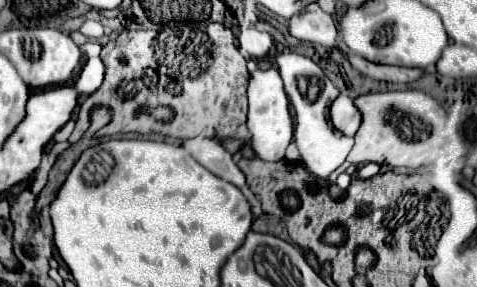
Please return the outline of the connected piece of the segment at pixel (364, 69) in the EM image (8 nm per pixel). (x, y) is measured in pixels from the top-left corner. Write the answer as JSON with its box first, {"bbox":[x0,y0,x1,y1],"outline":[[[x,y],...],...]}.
{"bbox":[347,53,425,85],"outline":[[[349,53],[347,59],[359,73],[371,79],[377,79],[377,81],[387,81],[387,83],[401,83],[401,85],[411,83],[411,81],[417,81],[425,73],[423,69],[413,69],[413,67],[393,67],[393,65],[369,63],[361,55],[353,55],[353,53]]]}

